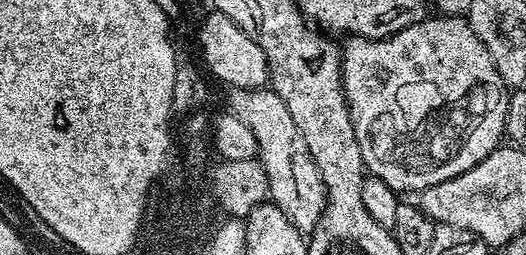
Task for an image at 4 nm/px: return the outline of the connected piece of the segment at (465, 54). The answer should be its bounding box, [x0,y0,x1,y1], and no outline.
[342,16,510,194]

